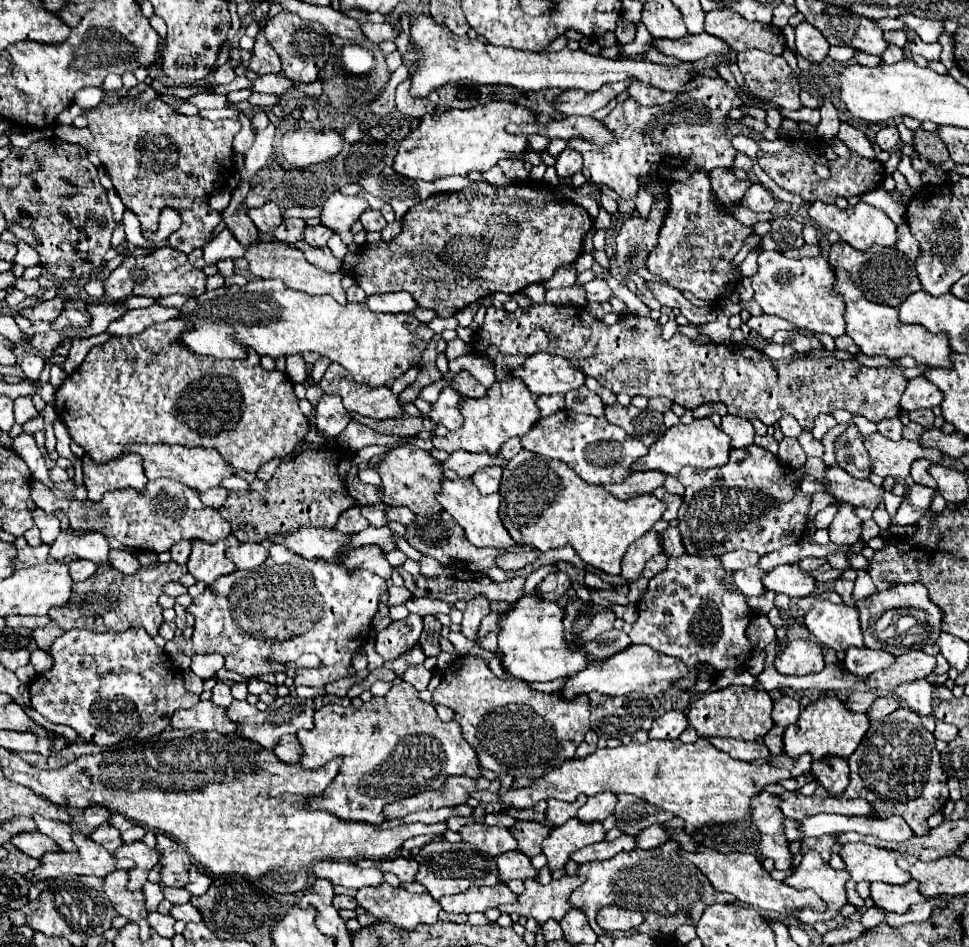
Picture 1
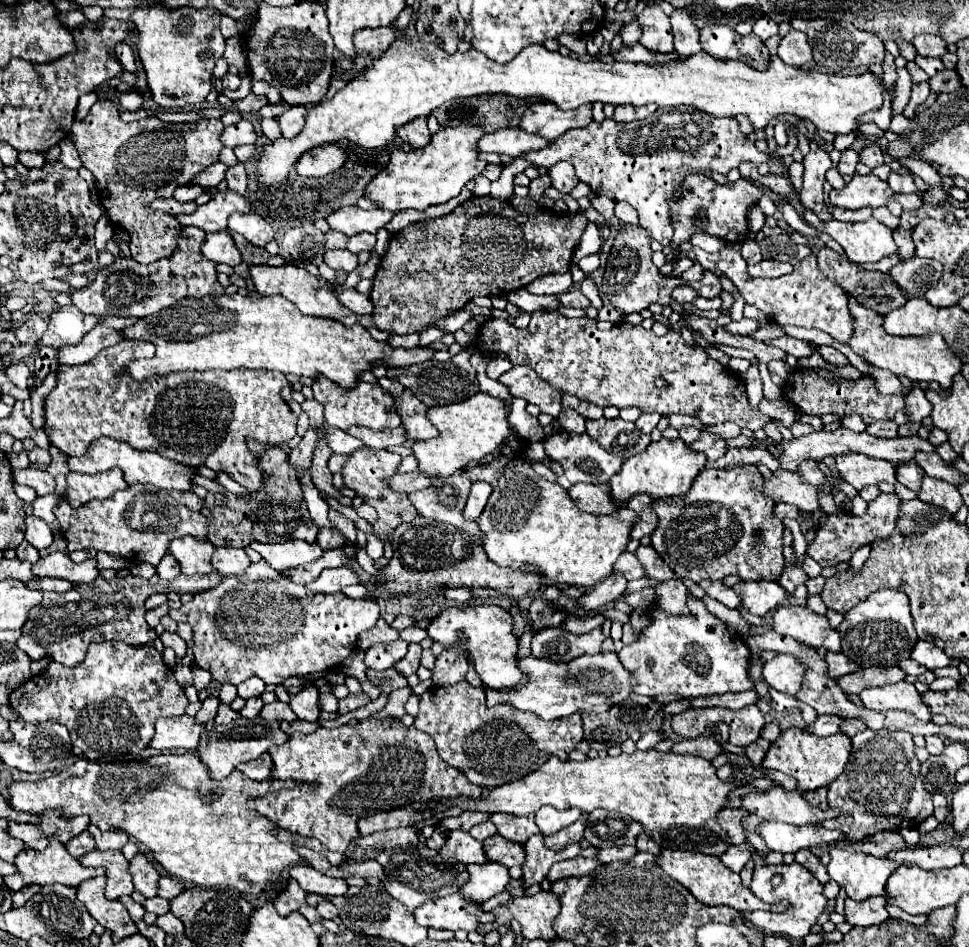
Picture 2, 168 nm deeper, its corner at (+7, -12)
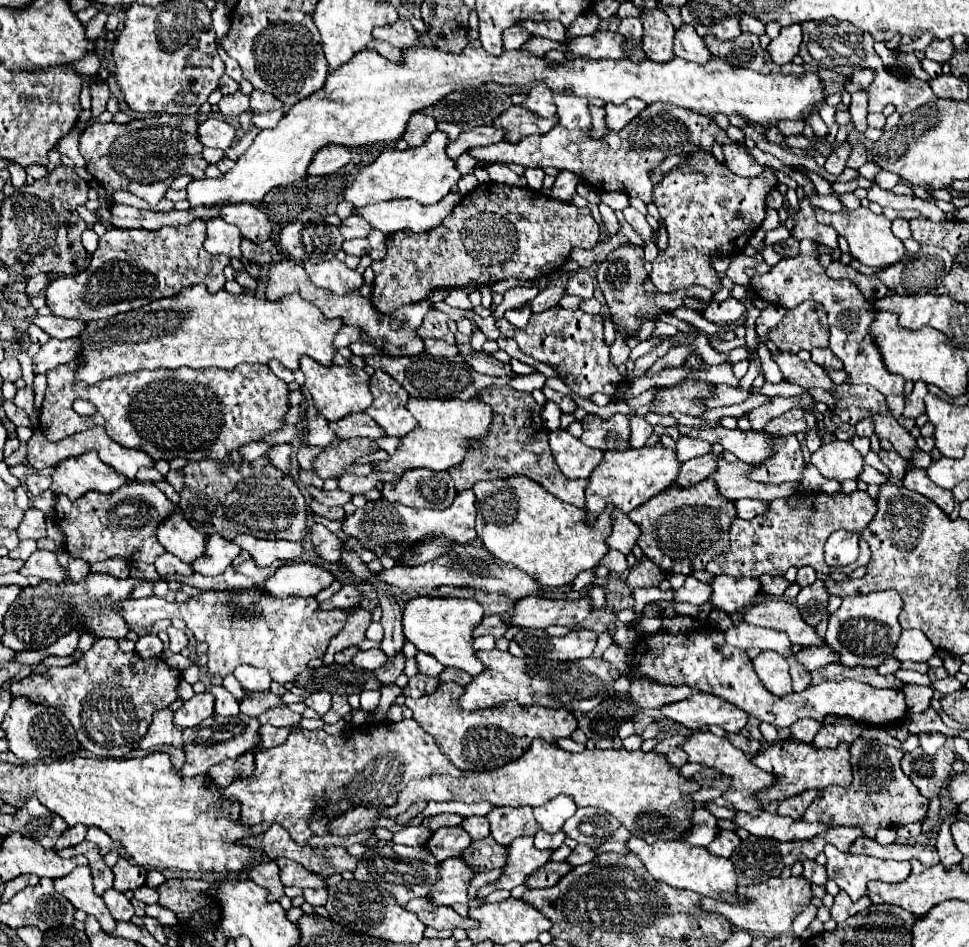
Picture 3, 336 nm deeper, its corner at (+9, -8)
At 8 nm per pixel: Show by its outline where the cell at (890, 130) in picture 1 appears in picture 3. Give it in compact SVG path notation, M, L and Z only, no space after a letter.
M855 145L855 147L853 147L853 153L851 153L849 161L847 161L847 167L859 169L859 167L865 165L867 161L869 161L869 151L867 151L863 145Z

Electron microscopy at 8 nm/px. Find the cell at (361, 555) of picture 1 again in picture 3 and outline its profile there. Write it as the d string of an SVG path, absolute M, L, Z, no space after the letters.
M291 563L279 567L277 573L267 583L261 583L257 587L267 589L275 597L285 597L285 595L313 597L325 587L329 587L333 581L335 575L327 567L313 565L313 563Z

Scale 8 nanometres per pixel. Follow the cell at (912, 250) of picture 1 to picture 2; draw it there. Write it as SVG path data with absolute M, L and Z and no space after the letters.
M911 257L907 261L897 263L889 271L891 279L905 291L907 297L917 297L923 295L933 283L937 283L943 275L943 267L939 261L931 259L921 259L921 257Z

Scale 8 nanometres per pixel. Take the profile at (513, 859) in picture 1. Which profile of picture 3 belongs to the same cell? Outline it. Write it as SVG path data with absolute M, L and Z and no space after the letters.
M445 859L441 863L441 879L433 887L429 899L439 905L469 903L469 885L479 871L463 863L463 859Z

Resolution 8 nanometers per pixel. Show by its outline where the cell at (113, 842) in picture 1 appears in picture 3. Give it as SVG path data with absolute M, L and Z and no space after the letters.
M75 825L75 827L69 827L65 831L63 837L59 837L57 841L57 849L65 849L65 847L73 847L77 843L81 843L87 835L87 827L85 825Z

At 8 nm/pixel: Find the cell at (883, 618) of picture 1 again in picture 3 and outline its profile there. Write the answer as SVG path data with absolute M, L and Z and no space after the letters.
M877 591L871 595L857 595L843 599L841 607L829 617L827 627L827 645L841 655L843 665L869 665L879 667L885 657L891 655L895 649L901 625L899 625L899 613L903 609L903 599L897 591Z

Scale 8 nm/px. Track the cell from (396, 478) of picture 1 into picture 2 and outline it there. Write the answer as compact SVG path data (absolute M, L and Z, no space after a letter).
M361 447L357 451L353 451L353 455L347 455L347 461L341 469L341 477L343 483L353 489L357 495L363 495L367 503L371 503L377 509L377 521L373 521L373 535L381 541L381 543L391 543L393 541L393 531L399 523L403 521L411 521L417 511L415 507L409 503L405 493L395 493L387 487L385 477L387 475L395 475L397 467L401 463L401 457L395 453L389 453L385 449L373 449L373 447Z

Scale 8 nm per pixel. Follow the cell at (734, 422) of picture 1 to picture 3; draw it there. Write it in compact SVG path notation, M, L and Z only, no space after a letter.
M681 435L677 439L677 455L679 455L679 461L689 461L693 457L701 457L705 453L711 451L711 445L703 439L693 439L693 437L687 437L687 435Z

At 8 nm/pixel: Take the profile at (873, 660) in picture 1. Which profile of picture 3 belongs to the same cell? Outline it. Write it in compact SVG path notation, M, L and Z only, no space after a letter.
M829 645L807 647L807 649L799 651L797 655L799 655L799 663L803 663L807 667L807 671L815 671L829 663L839 663L839 653L833 651Z

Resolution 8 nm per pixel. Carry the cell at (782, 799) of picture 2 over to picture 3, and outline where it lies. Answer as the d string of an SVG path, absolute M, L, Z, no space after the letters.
M711 731L693 733L687 739L687 743L683 745L683 749L687 751L691 763L705 763L707 767L715 767L715 769L723 771L725 775L729 775L733 779L733 785L725 793L725 801L729 801L733 805L733 809L737 809L737 811L753 811L753 809L761 809L763 811L765 809L765 805L757 799L757 793L761 789L767 789L767 787L775 785L777 777L769 775L767 771L761 771L759 767L755 767L751 763L751 757L745 755L741 749L735 749L727 739L717 737Z

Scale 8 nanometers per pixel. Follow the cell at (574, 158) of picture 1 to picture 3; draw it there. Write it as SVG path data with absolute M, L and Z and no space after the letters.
M567 169L559 171L551 187L551 197L557 201L569 201L575 195L577 183L579 183L579 177L573 171L567 171Z

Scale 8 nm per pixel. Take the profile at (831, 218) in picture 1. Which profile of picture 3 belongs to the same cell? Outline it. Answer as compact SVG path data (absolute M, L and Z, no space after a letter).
M859 207L857 211L849 211L849 209L843 209L839 213L827 213L823 209L815 209L817 211L817 219L823 223L823 225L831 225L839 235L843 235L849 243L849 251L851 255L863 263L863 265L869 265L869 267L887 267L891 263L897 263L901 261L903 253L905 253L905 247L901 243L901 239L897 239L893 233L891 233L891 221L881 213L881 215L875 215L871 209L867 207Z

